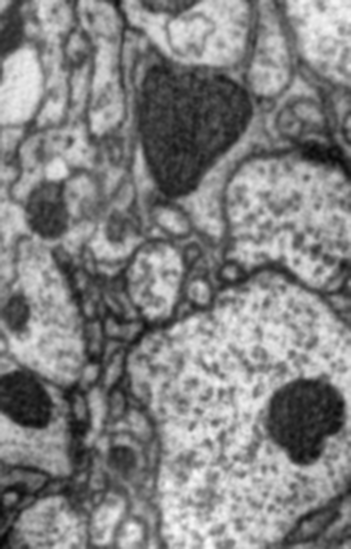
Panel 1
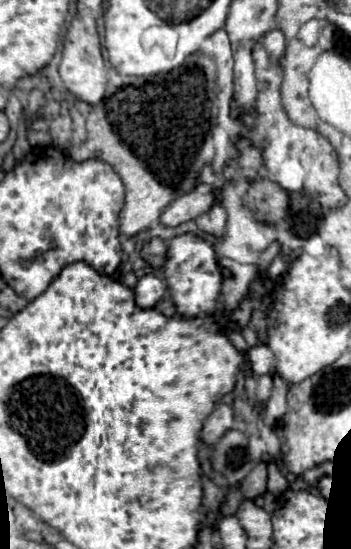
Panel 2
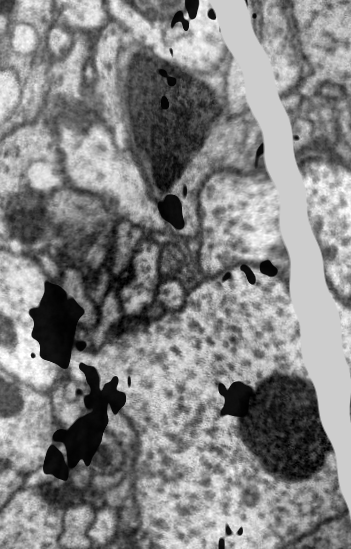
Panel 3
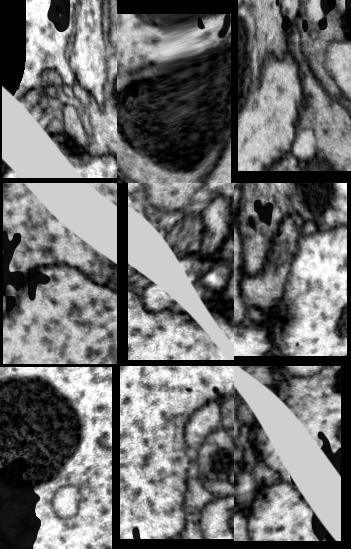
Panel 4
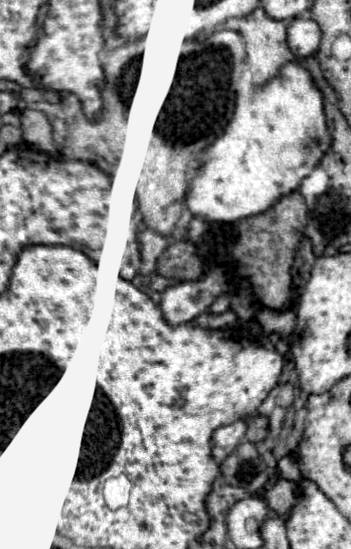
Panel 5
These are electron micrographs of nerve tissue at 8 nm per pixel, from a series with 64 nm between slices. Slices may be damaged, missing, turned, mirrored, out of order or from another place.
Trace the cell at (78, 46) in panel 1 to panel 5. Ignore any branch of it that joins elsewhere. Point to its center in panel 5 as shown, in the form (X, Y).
(305, 34)

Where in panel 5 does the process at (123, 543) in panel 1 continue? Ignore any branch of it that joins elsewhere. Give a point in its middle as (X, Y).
(243, 523)

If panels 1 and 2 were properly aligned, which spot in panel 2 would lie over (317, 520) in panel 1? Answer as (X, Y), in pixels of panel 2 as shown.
(35, 515)

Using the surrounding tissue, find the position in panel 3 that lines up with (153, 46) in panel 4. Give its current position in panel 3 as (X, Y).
(174, 38)

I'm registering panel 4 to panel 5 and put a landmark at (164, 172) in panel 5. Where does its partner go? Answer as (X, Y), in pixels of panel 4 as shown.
(161, 177)

